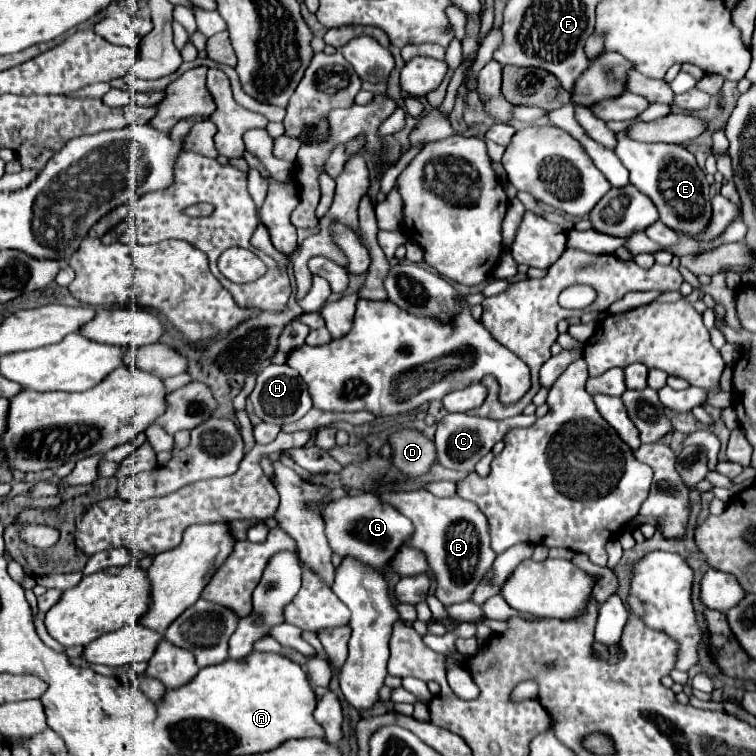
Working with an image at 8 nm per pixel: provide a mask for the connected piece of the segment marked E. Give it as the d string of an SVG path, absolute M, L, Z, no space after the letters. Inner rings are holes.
M628 130L616 132L616 148L614 154L630 172L630 182L650 196L660 212L660 220L684 234L698 234L706 228L712 208L710 208L710 184L706 174L698 168L696 158L680 144L664 144L664 142L638 142L628 136Z

